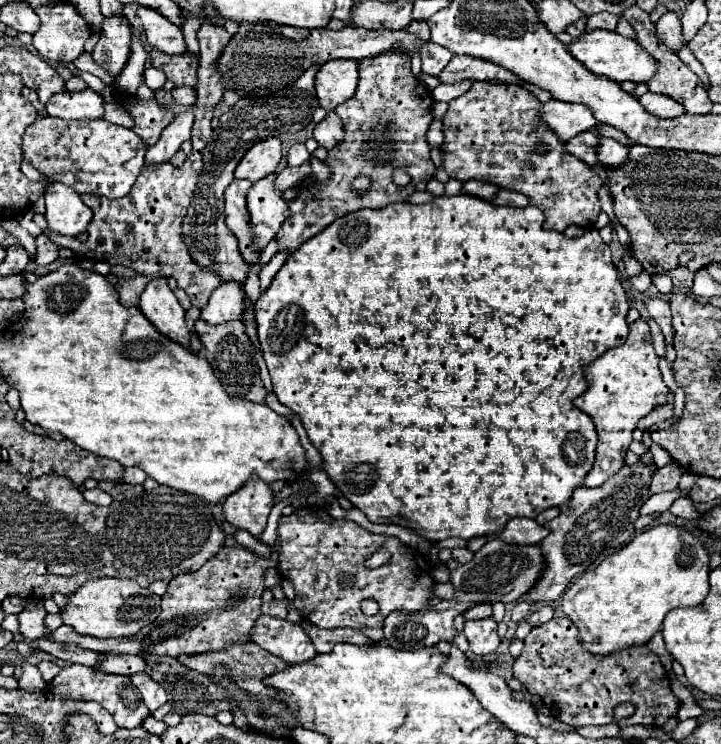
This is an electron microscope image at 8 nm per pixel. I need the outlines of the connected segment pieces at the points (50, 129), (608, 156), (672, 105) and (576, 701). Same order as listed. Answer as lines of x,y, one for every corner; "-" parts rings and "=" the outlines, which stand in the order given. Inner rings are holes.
40,117
22,137
22,157
36,167
48,181
58,181
72,187
76,193
104,195
118,199
130,193
136,177
144,165
146,145
126,127
108,123
104,119
64,121
56,117
=
602,139
598,145
598,159
606,167
620,167
628,159
628,147
614,139
=
644,93
640,97
640,103
644,105
644,109
660,119
674,119
674,117
680,117
684,113
684,107
680,103
676,103
674,99
670,97
664,97
664,95
656,95
656,93
=
554,617
528,633
520,657
514,659
514,677
530,693
542,697
552,717
574,727
614,723
614,709
622,703
632,703
636,711
616,721
620,727
638,723
662,727
678,709
678,699
670,691
668,673
648,647
620,649
620,653
608,653
608,657
588,653
578,637
576,625
568,617

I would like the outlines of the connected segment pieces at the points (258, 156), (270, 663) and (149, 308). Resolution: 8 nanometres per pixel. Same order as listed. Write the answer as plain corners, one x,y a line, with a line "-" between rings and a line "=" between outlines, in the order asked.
278,137
264,139
260,143
252,145
244,153
244,157
238,163
234,175
236,175
236,179
258,181
258,179
274,173
280,159
282,159
282,141
=
246,643
246,645
234,645
234,647
228,647
228,649
220,649
220,651
210,651
210,653
200,653
200,655
180,655
178,657
180,663
184,663
186,667
198,671
198,673
204,673
208,675
212,671
214,665
226,665
230,669
230,675
232,679
242,687
246,689
248,693
254,693
254,695
264,695
264,697
270,697
270,699
276,699
280,697
280,689
274,689
274,687
268,687
264,685
264,679
276,671
282,671
288,667
286,661
280,661
280,657
276,655
270,655
268,651
260,649
260,645
256,643
=
156,277
146,285
138,307
160,333
182,345
190,343
190,333
184,323
184,309
174,291
168,287
166,277

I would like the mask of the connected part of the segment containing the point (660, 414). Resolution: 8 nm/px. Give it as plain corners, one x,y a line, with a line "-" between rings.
670,393
668,403
662,405
662,407
656,407
648,417
644,417
644,419
638,423
638,427
640,427
640,429
648,429
648,427
652,427
652,425
656,425
656,423
664,423
664,421
668,421
668,419
672,417
672,409
674,409
672,403
674,403
674,395

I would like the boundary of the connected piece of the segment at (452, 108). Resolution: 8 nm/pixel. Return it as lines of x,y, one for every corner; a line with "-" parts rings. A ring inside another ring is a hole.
474,81
472,87
464,95
448,103
448,111
442,119
444,171
450,177
460,179
460,181
480,179
480,181
496,183
498,187
504,187
504,189
514,189
514,191
524,193
530,199
530,205
536,205
544,211
546,215
544,229
564,231
570,225
592,227
592,223
596,221
600,213
598,189
602,187
602,179
590,165
566,153
564,141
560,141
556,133
552,133
544,125
544,121
540,121
540,105
542,103
538,101
538,97
532,95
524,87

